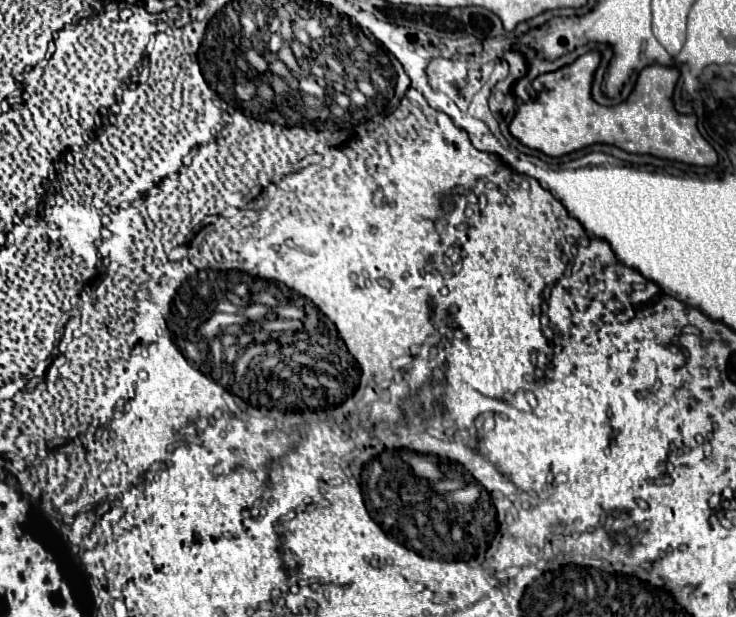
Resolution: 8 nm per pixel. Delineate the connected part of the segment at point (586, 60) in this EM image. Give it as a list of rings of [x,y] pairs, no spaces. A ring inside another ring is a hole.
[[[588,52],[580,58],[576,58],[572,64],[558,68],[554,72],[554,78],[558,78],[558,80],[554,82],[552,88],[540,92],[540,96],[536,100],[530,100],[530,102],[518,106],[516,116],[510,122],[510,134],[518,142],[522,142],[524,146],[540,150],[546,156],[564,156],[564,154],[576,152],[580,148],[586,148],[590,144],[612,144],[612,146],[618,146],[626,152],[647,154],[666,160],[678,160],[678,162],[694,164],[694,166],[713,167],[718,162],[716,150],[702,138],[702,134],[696,128],[696,116],[682,116],[672,106],[670,96],[672,96],[672,90],[674,90],[676,80],[678,80],[676,68],[666,68],[662,65],[651,65],[644,68],[638,74],[638,80],[636,80],[634,90],[628,96],[628,100],[618,104],[618,106],[604,108],[604,106],[598,106],[590,98],[592,74],[594,74],[598,62],[600,62],[600,56],[596,52]]]

